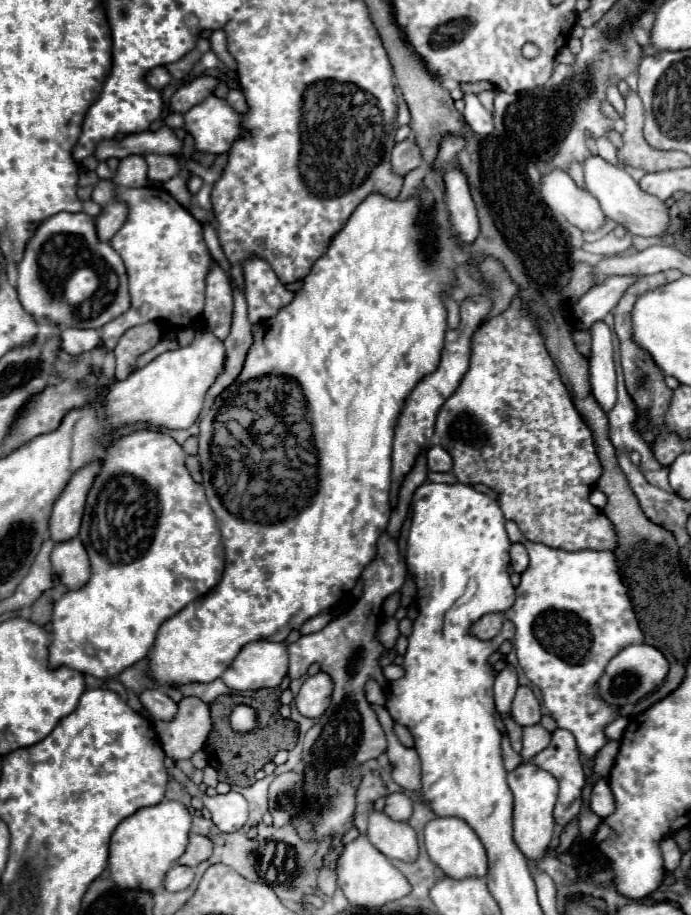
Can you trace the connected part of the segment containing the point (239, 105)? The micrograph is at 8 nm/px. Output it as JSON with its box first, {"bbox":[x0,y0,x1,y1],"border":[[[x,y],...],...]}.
{"bbox":[227,90,249,114],"border":[[[229,90],[229,94],[227,94],[227,102],[229,102],[229,104],[231,104],[231,108],[235,108],[239,114],[249,112],[247,100],[245,100],[245,96],[243,96],[243,92],[241,92],[241,90]]]}

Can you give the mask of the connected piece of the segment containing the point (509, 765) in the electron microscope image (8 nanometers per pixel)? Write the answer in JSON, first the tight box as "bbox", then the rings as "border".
{"bbox":[503,736,523,772],"border":[[[503,736],[503,762],[505,762],[505,770],[511,772],[513,768],[517,768],[523,760],[521,760],[521,754],[517,754],[511,744],[509,744],[509,738]]]}

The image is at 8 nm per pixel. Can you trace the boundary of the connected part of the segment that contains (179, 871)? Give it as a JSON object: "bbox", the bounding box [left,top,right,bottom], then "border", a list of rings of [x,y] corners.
{"bbox":[163,864,195,892],"border":[[[173,864],[171,870],[165,874],[163,886],[169,892],[179,892],[179,890],[185,890],[193,882],[193,876],[195,876],[193,868],[181,866],[181,864]]]}

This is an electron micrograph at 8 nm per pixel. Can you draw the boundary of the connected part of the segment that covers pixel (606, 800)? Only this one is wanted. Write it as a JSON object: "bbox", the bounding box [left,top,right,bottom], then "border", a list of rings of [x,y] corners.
{"bbox":[589,778,615,818],"border":[[[601,778],[593,792],[591,792],[591,800],[589,800],[589,808],[591,812],[595,812],[597,816],[605,818],[609,816],[613,810],[615,810],[615,804],[613,804],[613,796],[611,796],[611,790],[609,790],[609,782],[605,778]]]}

